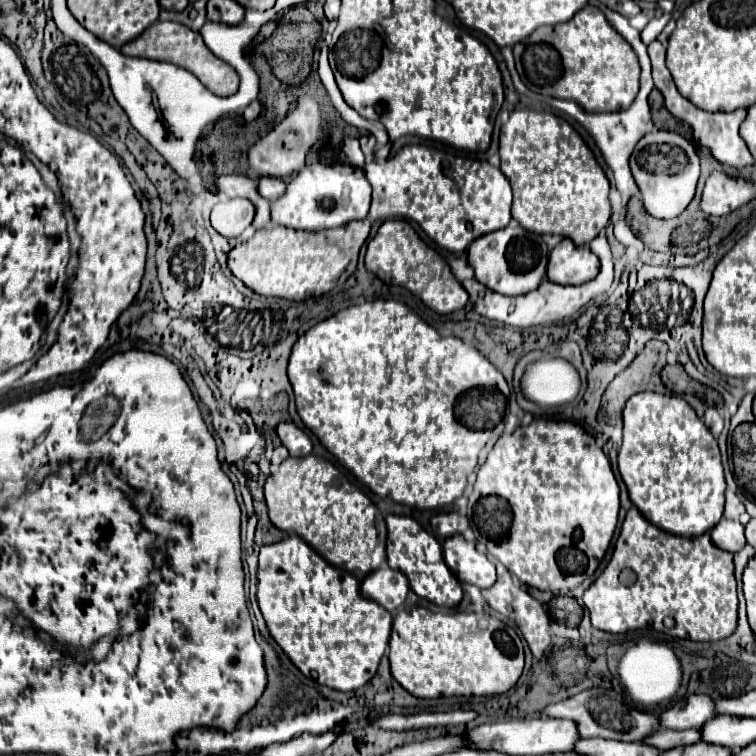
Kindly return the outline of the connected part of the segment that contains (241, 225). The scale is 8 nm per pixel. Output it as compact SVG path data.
M230 199L212 209L212 227L224 237L238 237L254 219L254 207L248 199Z

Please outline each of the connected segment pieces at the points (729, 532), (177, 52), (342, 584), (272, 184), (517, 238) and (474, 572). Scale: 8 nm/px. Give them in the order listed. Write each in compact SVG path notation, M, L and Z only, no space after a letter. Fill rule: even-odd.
M720 519L720 523L712 529L710 533L712 543L724 551L740 551L746 545L744 539L744 527L740 521L732 521L732 519Z
M156 21L152 23L152 27L148 27L142 35L138 35L136 39L128 41L122 49L124 55L130 57L146 57L146 59L154 59L154 61L168 61L174 63L182 69L188 69L190 73L194 73L212 93L220 95L220 97L228 97L234 95L238 91L238 73L224 63L222 59L218 59L202 41L200 33L194 33L192 29L180 25L180 23L172 23L172 21Z
M288 537L280 543L272 543L260 549L258 563L258 605L268 625L272 639L282 647L290 661L310 677L316 673L320 685L326 685L336 691L356 691L366 685L388 647L392 615L384 611L378 603L362 599L360 581L348 571L332 567L322 555L316 555L300 537Z
M260 177L258 179L258 193L268 201L278 199L284 191L286 191L286 183L276 177Z
M508 225L504 229L482 235L468 247L468 263L474 269L474 275L486 287L502 295L524 295L540 285L540 279L546 275L548 265L548 247L542 237L526 231L520 225Z
M452 535L444 541L444 561L452 575L462 581L488 589L496 581L494 563L486 555L480 555L472 541L466 541L462 535Z

